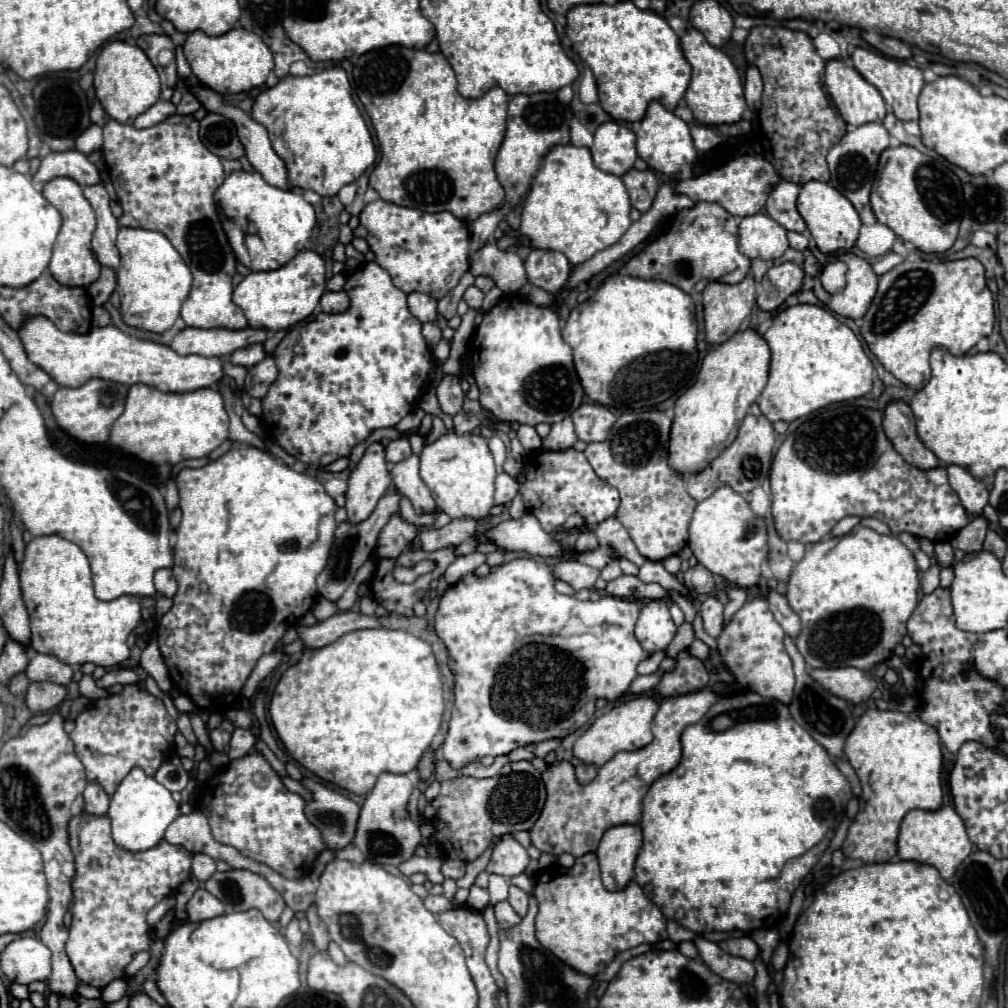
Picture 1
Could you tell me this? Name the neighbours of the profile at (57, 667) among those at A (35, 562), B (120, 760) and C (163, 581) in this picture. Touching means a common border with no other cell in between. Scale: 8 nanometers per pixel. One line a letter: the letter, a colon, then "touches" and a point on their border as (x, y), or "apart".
A: touches (55, 657)
B: apart
C: apart

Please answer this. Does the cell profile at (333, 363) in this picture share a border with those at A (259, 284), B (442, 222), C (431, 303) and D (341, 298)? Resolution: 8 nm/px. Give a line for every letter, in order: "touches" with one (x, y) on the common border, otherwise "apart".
A: touches (303, 320)
B: touches (391, 278)
C: touches (411, 311)
D: touches (339, 312)

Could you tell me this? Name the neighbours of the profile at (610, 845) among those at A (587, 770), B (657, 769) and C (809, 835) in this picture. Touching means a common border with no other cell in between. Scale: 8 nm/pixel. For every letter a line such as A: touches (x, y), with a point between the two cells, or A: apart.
A: apart
B: touches (612, 827)
C: touches (638, 851)

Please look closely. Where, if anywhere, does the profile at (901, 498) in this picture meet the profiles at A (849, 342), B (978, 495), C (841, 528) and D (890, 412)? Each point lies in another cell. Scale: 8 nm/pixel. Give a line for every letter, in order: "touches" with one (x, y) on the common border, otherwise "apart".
A: touches (824, 407)
B: touches (956, 493)
C: touches (842, 519)
D: touches (899, 453)

